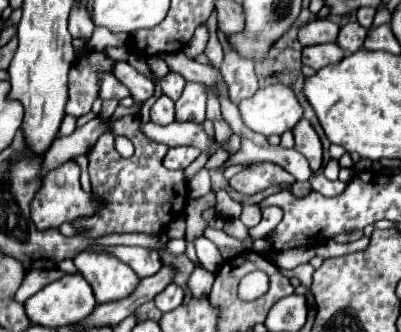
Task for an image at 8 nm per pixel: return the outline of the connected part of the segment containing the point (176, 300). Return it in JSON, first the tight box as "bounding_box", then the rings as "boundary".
{"bounding_box":[155,284,183,312],"boundary":[[[171,284],[171,286],[167,286],[167,290],[163,290],[155,296],[155,306],[161,312],[171,312],[181,304],[181,300],[183,300],[183,288]]]}

